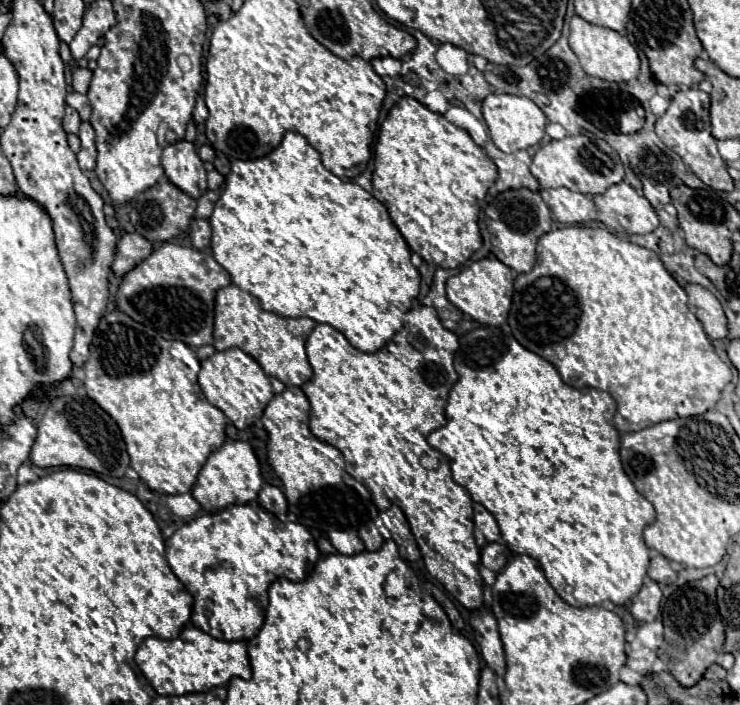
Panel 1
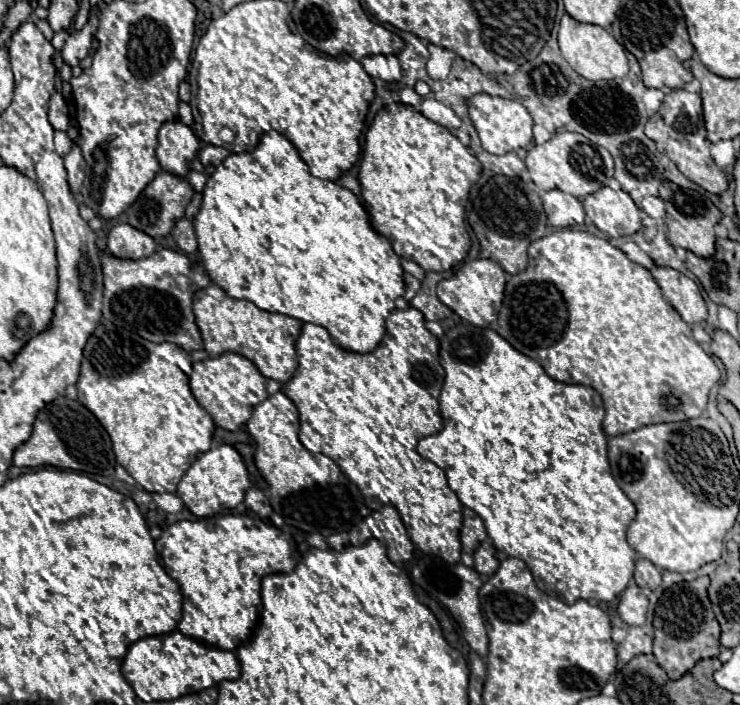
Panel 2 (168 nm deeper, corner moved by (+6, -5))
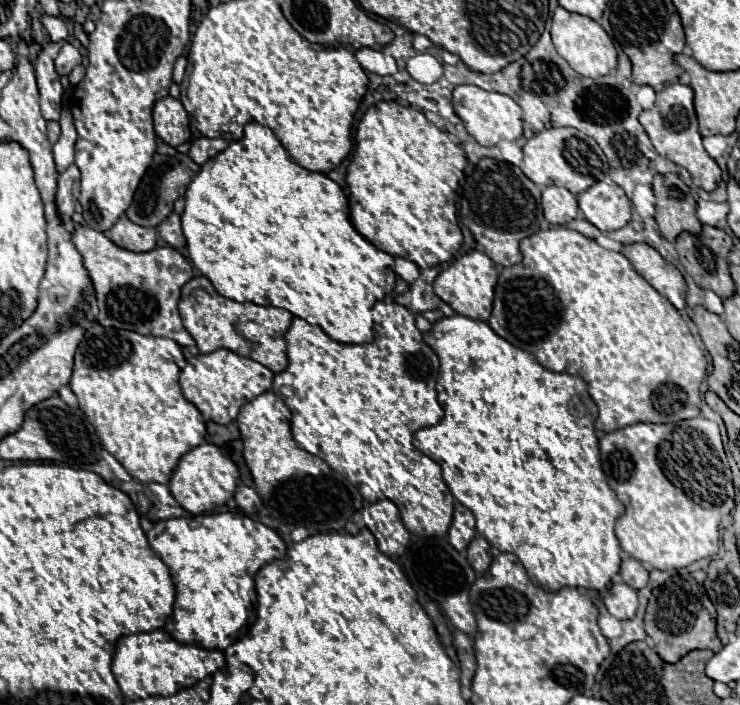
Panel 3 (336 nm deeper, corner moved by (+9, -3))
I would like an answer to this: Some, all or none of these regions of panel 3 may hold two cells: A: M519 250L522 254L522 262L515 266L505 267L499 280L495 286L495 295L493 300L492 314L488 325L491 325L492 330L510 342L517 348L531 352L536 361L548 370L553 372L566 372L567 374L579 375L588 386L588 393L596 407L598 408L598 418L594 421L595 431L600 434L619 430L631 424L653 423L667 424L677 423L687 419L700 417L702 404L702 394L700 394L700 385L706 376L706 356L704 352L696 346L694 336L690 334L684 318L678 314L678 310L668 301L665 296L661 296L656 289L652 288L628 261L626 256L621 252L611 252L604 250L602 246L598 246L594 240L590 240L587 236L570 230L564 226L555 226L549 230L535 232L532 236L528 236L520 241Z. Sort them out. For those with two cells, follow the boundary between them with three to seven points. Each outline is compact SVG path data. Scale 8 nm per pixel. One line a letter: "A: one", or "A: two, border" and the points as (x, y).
A: one

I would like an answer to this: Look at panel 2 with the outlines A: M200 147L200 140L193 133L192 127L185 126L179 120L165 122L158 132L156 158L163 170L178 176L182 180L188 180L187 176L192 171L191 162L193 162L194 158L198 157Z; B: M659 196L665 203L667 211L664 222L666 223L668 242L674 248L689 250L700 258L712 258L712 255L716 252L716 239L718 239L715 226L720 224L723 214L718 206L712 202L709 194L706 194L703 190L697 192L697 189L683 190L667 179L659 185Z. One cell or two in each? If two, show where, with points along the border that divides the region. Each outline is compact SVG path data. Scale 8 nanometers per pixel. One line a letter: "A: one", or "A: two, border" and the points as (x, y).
A: one
B: one

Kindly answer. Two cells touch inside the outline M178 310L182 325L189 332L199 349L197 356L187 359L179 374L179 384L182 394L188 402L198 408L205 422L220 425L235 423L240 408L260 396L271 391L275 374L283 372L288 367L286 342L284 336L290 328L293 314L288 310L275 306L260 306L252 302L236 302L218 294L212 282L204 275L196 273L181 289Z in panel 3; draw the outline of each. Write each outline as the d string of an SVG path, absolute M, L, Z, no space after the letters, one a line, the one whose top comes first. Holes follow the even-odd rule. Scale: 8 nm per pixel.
M198 273L181 289L178 310L182 325L195 340L199 353L209 354L225 348L238 356L260 362L274 372L274 375L288 367L284 336L293 320L293 314L290 314L288 310L224 298L218 294L208 278Z
M222 348L209 354L199 353L187 359L179 374L179 384L184 398L198 408L205 422L230 425L235 423L240 408L246 402L271 391L274 376L274 372L260 362Z

